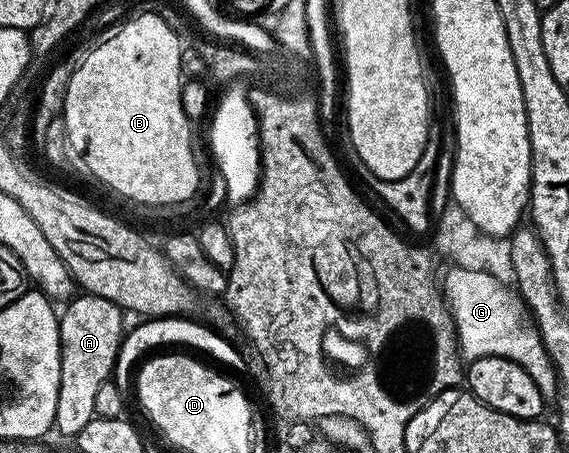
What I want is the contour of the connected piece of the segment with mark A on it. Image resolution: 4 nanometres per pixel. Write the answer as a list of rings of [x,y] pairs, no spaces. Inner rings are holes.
[[[87,293],[77,294],[65,307],[68,308],[59,316],[60,384],[55,430],[75,437],[82,433],[82,428],[91,419],[96,418],[94,400],[98,388],[113,378],[116,357],[120,354],[120,345],[126,334],[126,315],[114,301]]]

